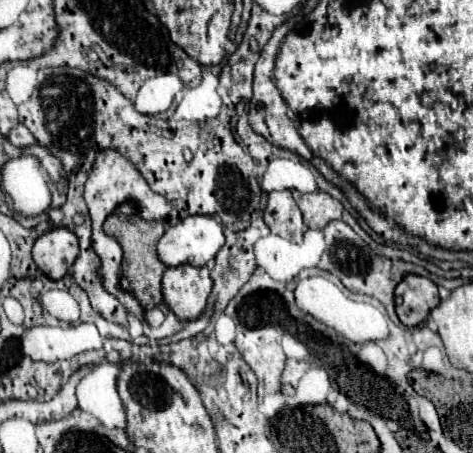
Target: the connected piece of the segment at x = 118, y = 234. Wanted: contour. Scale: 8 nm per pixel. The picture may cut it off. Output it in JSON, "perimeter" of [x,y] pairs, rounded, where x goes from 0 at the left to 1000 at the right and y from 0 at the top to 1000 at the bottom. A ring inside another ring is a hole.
{"perimeter":[[[235,475],[235,479],[226,479],[218,510],[226,519],[235,519],[239,528],[247,528],[247,536],[260,550],[260,603],[264,603],[264,616],[277,625],[277,647],[285,651],[285,660],[298,669],[298,678],[307,687],[336,678],[345,669],[340,611],[349,598],[349,585],[332,567],[332,532],[349,514],[345,492],[340,488],[307,488],[294,475],[277,475],[277,479]]]}

